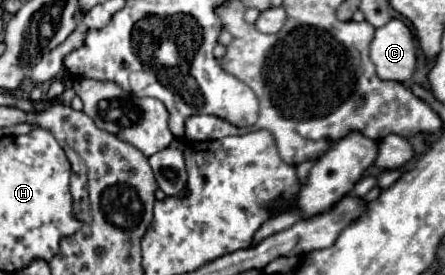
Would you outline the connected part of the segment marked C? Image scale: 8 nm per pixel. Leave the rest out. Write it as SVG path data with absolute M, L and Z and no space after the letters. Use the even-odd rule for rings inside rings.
M396 18L376 28L370 44L370 60L382 80L410 80L416 68L416 42L410 28Z

